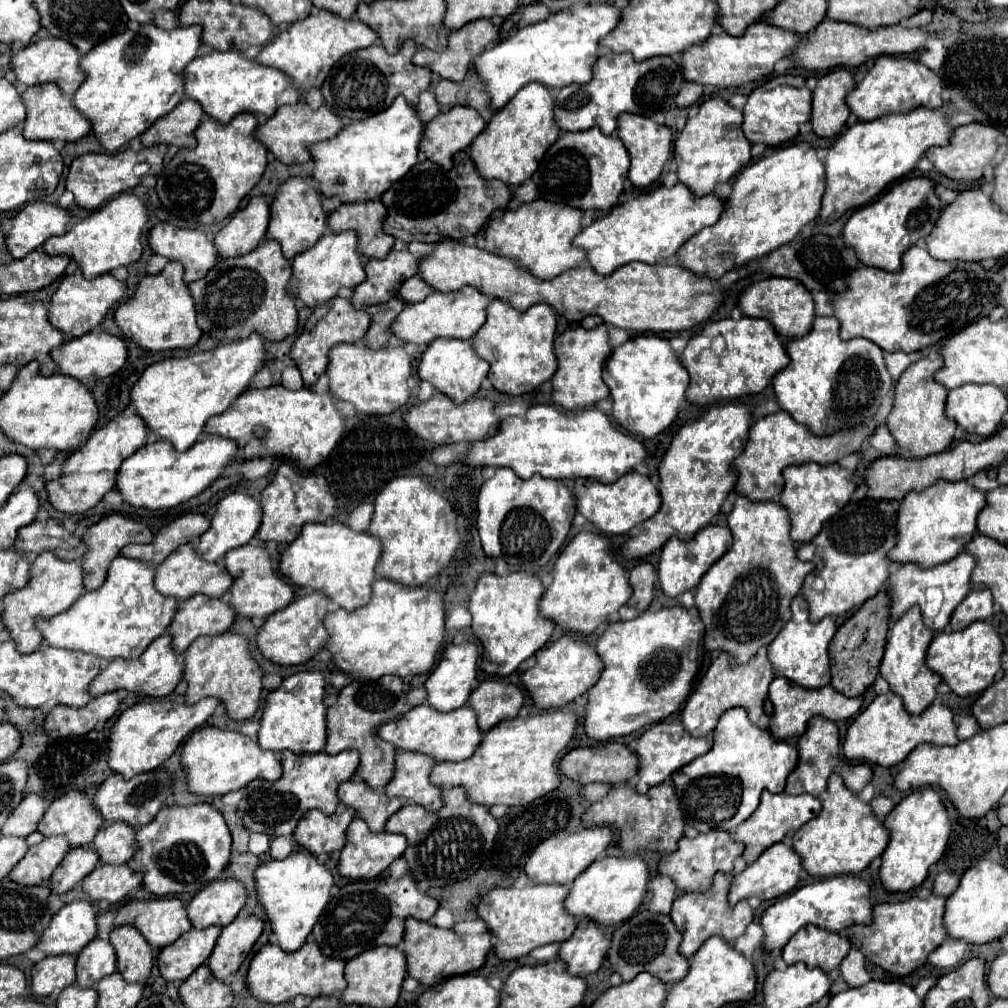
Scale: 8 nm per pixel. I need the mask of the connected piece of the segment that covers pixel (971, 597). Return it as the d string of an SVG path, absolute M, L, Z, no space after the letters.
M982 589L982 591L970 591L966 599L956 607L950 627L954 631L960 631L968 627L974 621L984 621L992 617L992 593Z

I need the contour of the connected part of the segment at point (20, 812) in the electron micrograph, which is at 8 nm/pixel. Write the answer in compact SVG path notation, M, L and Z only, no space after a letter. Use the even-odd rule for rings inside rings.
M26 795L22 803L10 813L2 827L2 835L14 835L14 837L28 837L36 831L42 815L46 811L46 803L38 795Z

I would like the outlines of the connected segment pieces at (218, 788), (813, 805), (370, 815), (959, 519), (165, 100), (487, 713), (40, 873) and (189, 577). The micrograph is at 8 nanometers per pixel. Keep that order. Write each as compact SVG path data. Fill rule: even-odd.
M202 727L190 735L182 749L182 767L188 779L188 791L194 795L226 795L246 787L254 779L278 781L282 775L276 751L262 751L254 737L216 727Z
M764 791L758 809L754 811L754 815L750 815L750 819L746 819L742 825L738 825L734 829L732 839L744 845L742 857L750 865L750 863L754 863L758 859L758 855L762 851L766 851L774 843L790 837L804 823L808 823L810 819L814 819L820 809L822 809L822 803L816 797L812 797L812 795L786 795L786 793L774 795L770 791Z
M350 779L350 781L342 783L338 787L338 799L346 807L352 807L356 811L356 815L360 815L374 833L384 831L386 819L402 807L400 799L396 799L396 797L390 799L384 793L370 789L360 779Z
M938 481L920 493L910 491L898 507L898 543L888 559L894 563L918 563L918 567L932 567L954 559L972 539L976 517L984 505L986 493L974 489L968 481Z
M148 23L138 31L124 31L96 45L82 57L86 79L74 93L74 107L90 117L92 133L98 143L116 153L134 137L140 137L156 119L170 113L184 97L184 67L196 57L202 27L176 27L170 31Z
M500 679L482 681L468 699L468 705L474 707L478 715L478 727L482 727L482 733L490 731L490 727L498 725L500 721L514 719L522 703L524 693L516 685L502 683Z
M50 837L40 845L30 847L22 861L10 871L14 883L22 885L40 885L40 881L48 881L52 871L60 865L68 851L66 837Z
M188 543L178 547L174 553L170 553L168 559L156 567L156 579L154 579L156 591L160 591L162 595L170 595L174 599L188 599L198 593L206 597L222 597L230 589L230 585L232 585L230 573L218 563L202 561L194 553L194 547Z

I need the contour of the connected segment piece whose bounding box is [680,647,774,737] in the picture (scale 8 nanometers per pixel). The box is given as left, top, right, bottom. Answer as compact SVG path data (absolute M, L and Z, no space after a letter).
M762 647L746 665L740 665L740 667L732 667L728 661L728 655L720 653L712 661L708 671L700 679L700 683L696 685L694 693L688 697L688 701L682 709L682 715L680 715L682 725L694 737L708 737L714 731L720 715L732 707L746 709L746 713L750 715L750 721L754 725L760 725L764 719L762 701L768 697L768 685L772 679L774 679L774 675L772 675L772 665L766 657L766 647Z

